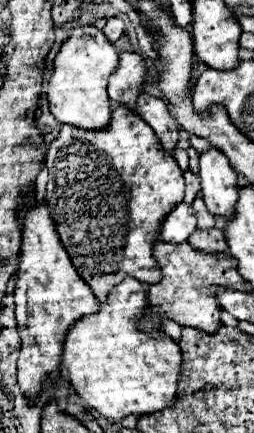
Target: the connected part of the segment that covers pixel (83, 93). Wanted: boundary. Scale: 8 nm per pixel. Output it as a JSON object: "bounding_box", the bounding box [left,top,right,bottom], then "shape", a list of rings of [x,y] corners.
{"bounding_box":[48,24,118,128],"shape":[[[92,24],[72,28],[70,38],[60,46],[54,58],[54,70],[48,82],[48,102],[54,118],[78,128],[104,128],[112,110],[106,86],[116,64],[118,52],[102,30]]]}

